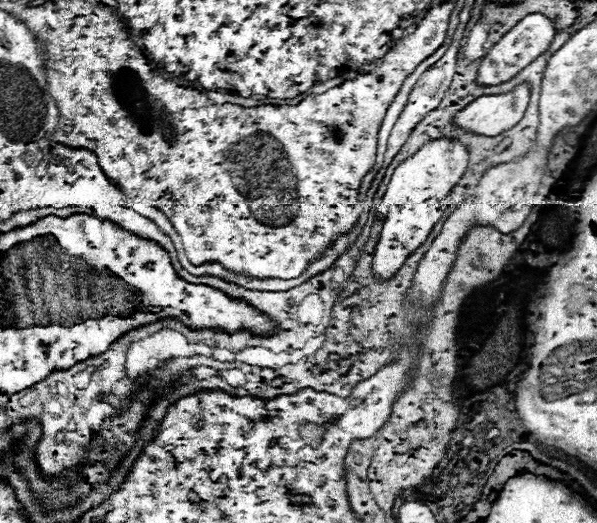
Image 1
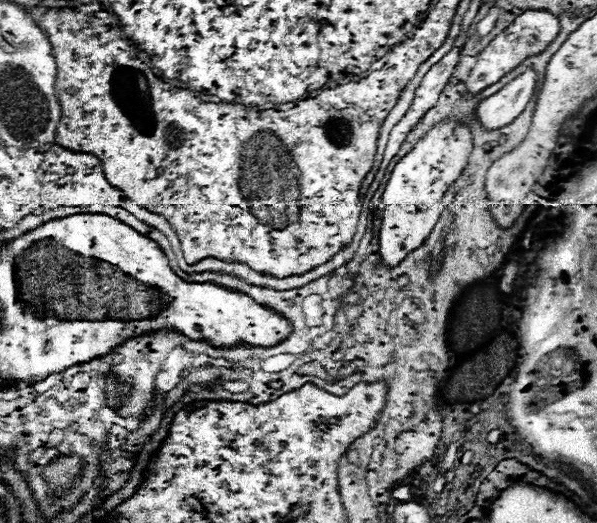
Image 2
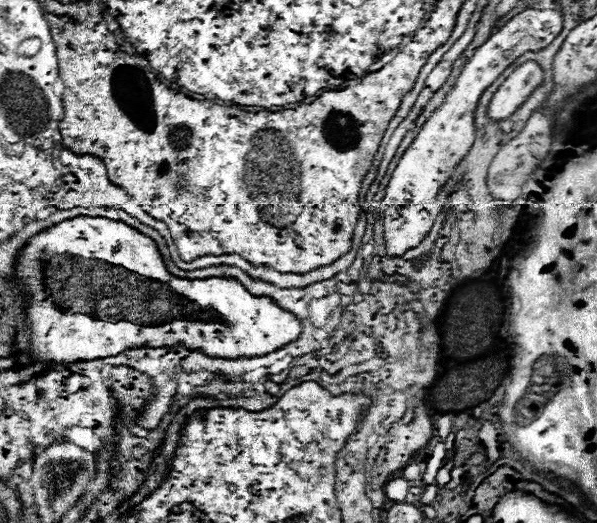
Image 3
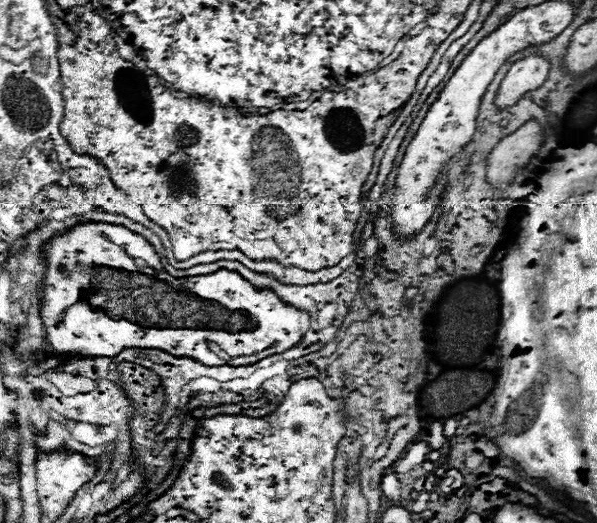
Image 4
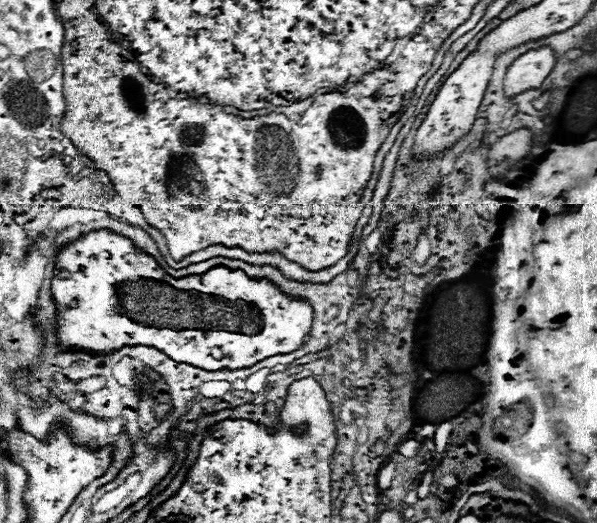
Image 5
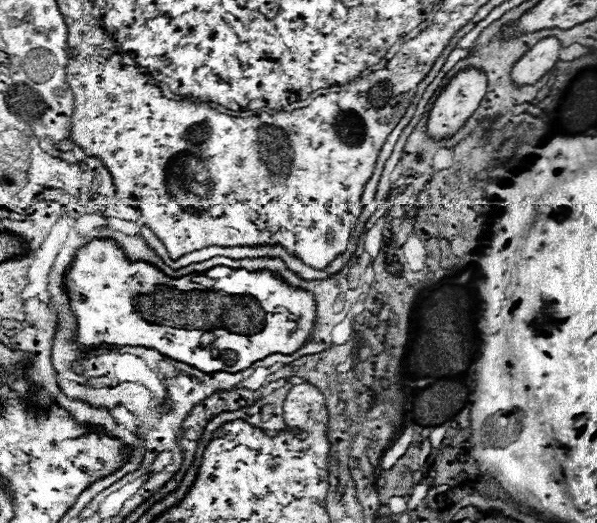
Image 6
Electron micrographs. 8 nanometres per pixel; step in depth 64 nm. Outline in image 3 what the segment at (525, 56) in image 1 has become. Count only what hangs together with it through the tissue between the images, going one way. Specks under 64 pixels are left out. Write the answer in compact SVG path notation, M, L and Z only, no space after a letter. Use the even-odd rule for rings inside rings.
M528 8L516 14L506 26L502 26L496 34L492 34L470 58L458 76L454 90L446 98L446 102L432 114L432 118L424 124L412 146L400 158L382 202L384 212L384 242L388 256L402 256L408 248L418 246L424 236L430 232L440 208L434 208L434 200L442 186L454 174L454 168L464 160L472 142L474 142L474 108L480 94L524 52L536 52L548 46L562 30L562 14L558 10L534 10Z

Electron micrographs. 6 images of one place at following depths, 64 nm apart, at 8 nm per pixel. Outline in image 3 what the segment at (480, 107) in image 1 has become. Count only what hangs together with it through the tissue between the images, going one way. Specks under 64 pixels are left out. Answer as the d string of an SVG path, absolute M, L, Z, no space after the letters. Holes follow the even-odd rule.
M526 62L518 66L492 96L488 104L488 116L492 120L504 120L512 116L526 102L532 90L542 84L542 80L544 80L544 72L538 64Z

